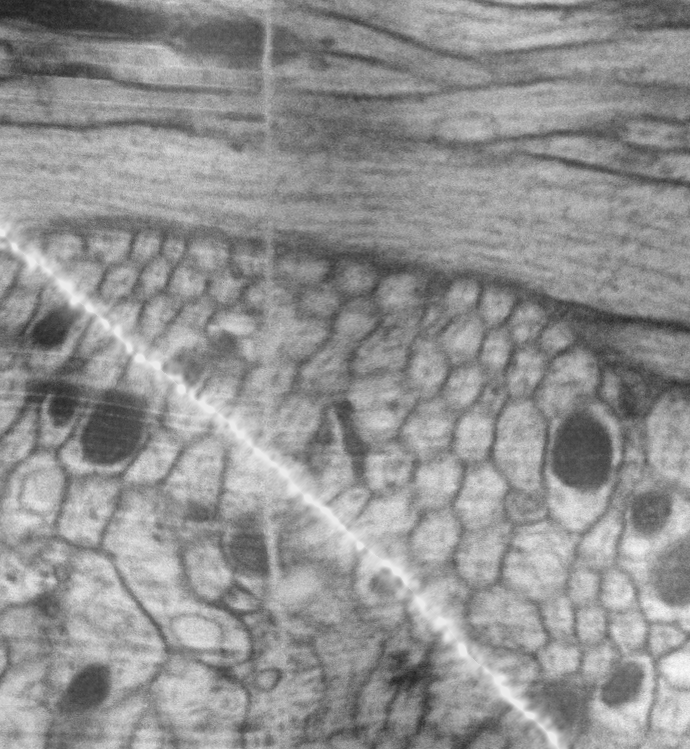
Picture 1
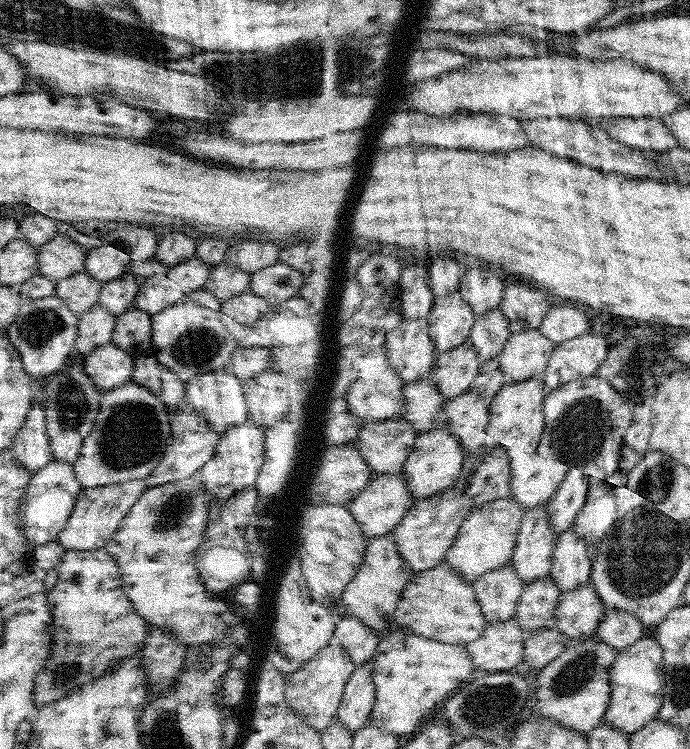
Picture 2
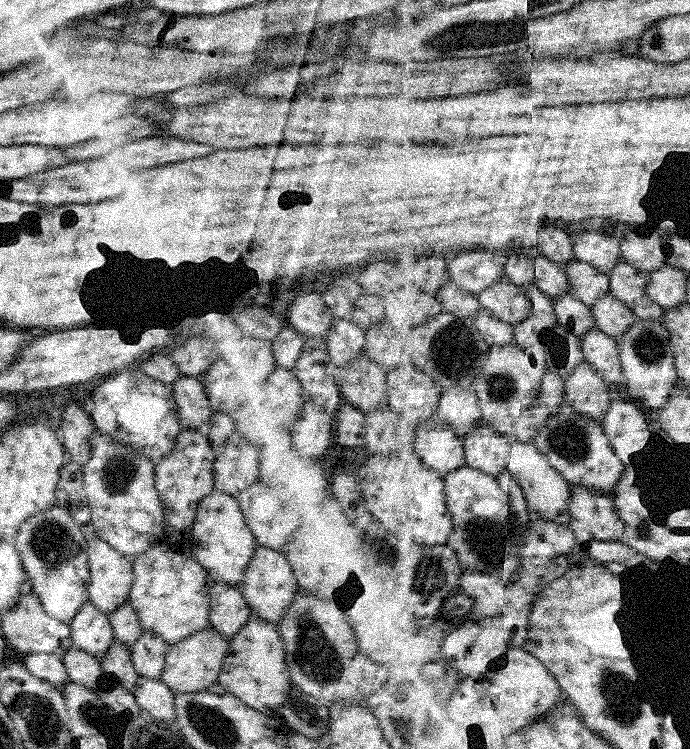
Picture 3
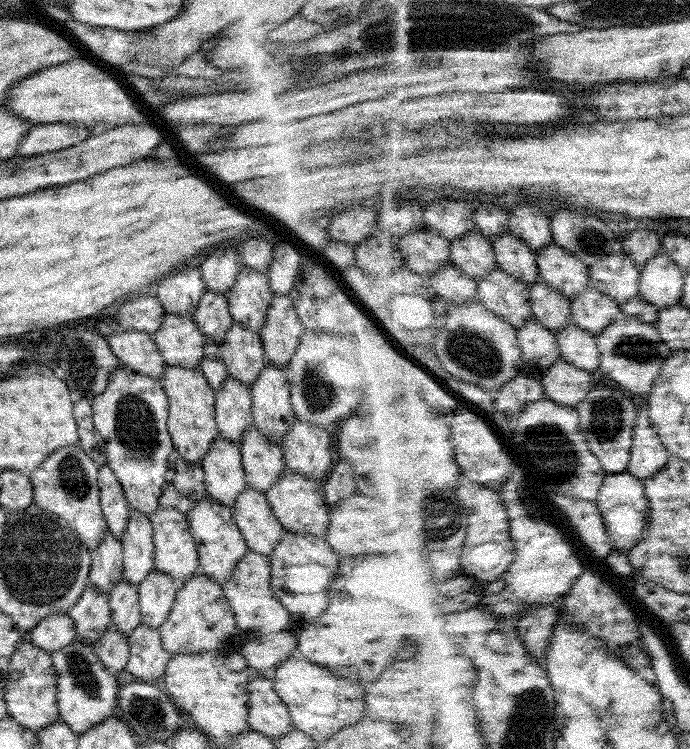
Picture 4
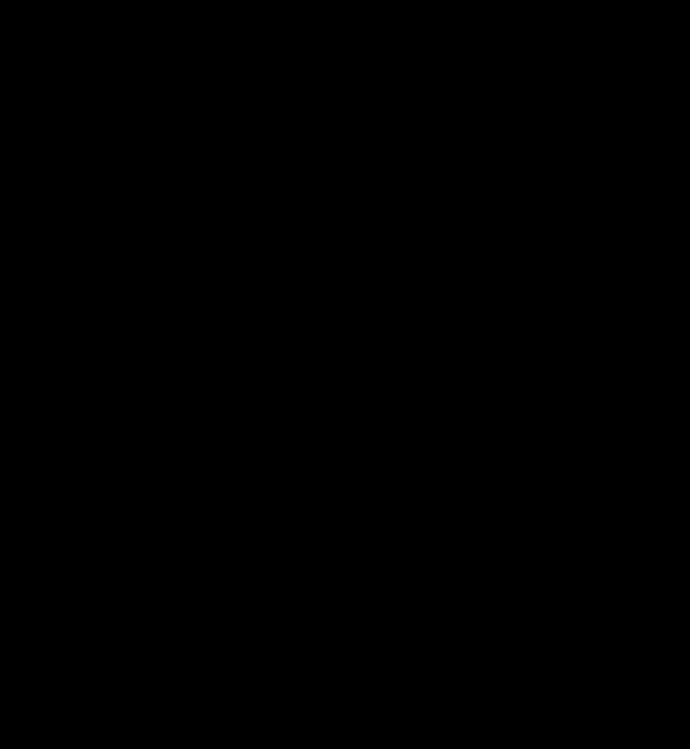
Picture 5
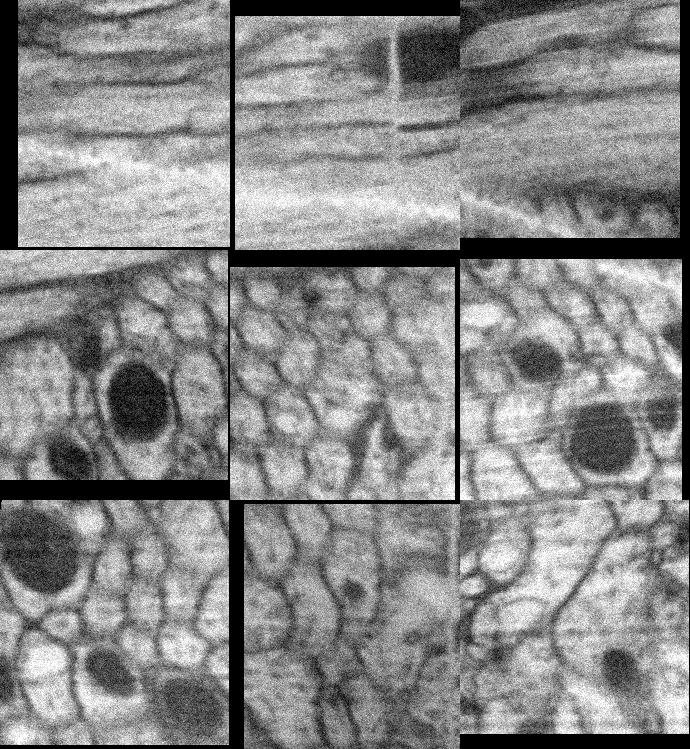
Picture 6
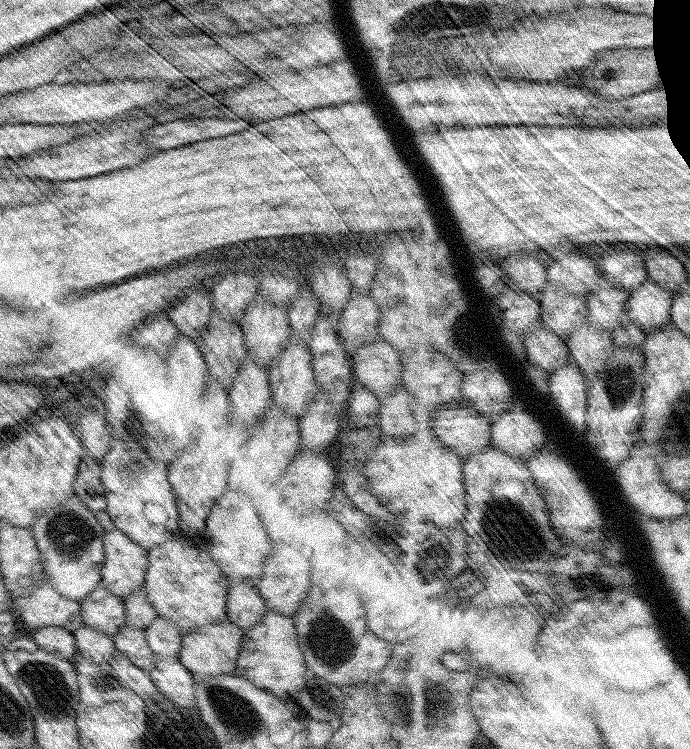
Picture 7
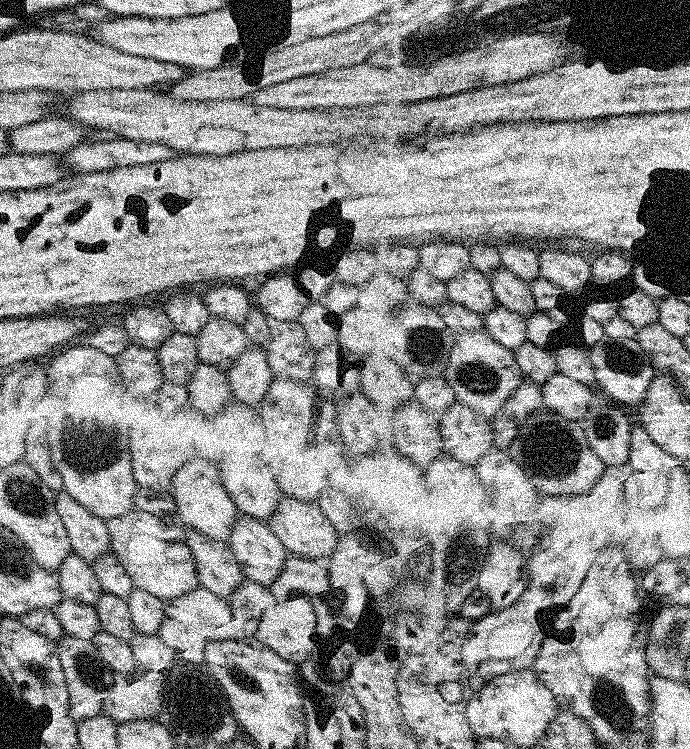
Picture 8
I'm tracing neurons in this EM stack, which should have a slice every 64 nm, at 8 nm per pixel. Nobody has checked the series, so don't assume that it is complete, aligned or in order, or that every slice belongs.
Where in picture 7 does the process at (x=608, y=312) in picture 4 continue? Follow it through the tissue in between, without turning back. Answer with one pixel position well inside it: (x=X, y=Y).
(x=591, y=348)

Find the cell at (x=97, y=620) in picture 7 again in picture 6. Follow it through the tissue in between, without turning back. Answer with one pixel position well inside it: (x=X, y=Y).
(x=112, y=567)

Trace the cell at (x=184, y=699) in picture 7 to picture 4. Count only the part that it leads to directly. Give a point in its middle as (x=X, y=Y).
(x=146, y=657)

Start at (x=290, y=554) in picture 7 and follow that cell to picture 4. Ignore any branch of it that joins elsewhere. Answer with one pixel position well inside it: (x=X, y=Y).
(x=262, y=530)

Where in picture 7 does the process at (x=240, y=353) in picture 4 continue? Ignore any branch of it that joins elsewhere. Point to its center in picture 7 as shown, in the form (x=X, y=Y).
(x=250, y=393)

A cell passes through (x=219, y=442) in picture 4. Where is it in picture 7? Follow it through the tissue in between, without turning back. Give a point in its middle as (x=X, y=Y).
(x=235, y=542)

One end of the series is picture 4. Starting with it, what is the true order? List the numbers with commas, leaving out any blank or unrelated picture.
4, 2, 6, 1, 8, 3, 7

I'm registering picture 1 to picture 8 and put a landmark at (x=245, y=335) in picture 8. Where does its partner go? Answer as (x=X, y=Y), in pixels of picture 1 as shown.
(x=436, y=338)

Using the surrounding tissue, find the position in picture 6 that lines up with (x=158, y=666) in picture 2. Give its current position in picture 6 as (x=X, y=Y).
(x=539, y=655)

